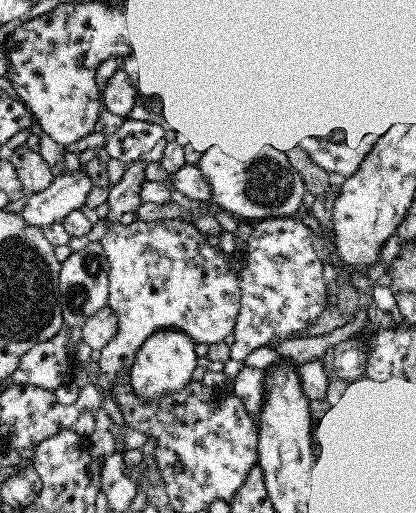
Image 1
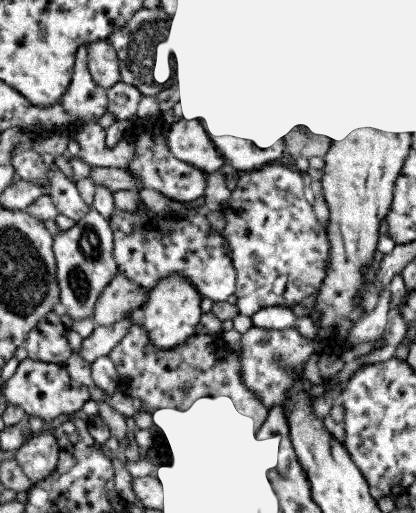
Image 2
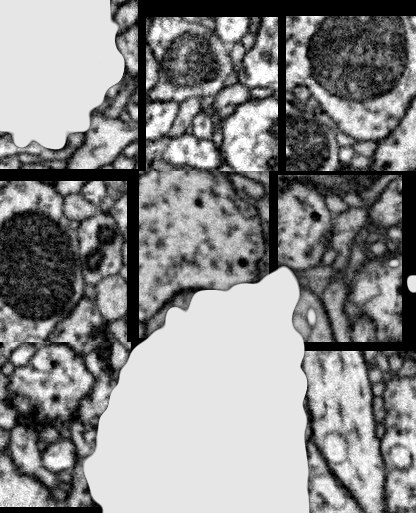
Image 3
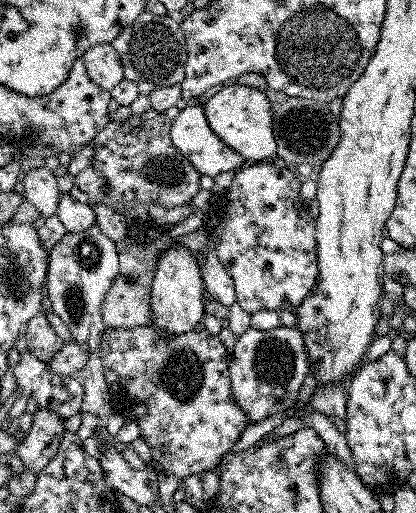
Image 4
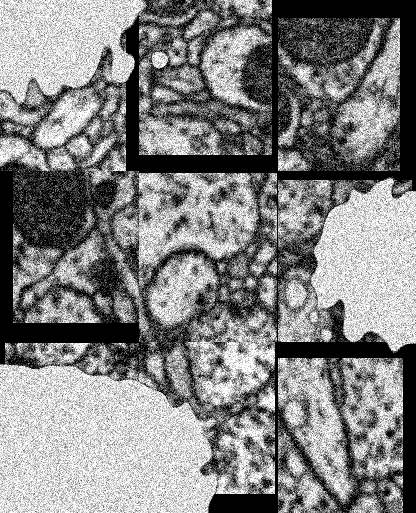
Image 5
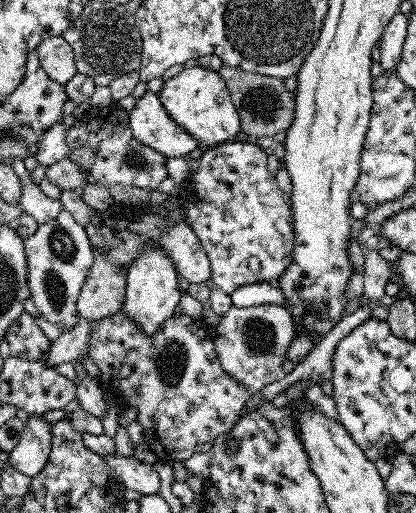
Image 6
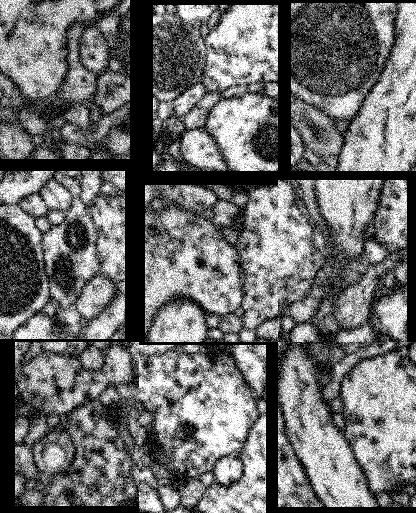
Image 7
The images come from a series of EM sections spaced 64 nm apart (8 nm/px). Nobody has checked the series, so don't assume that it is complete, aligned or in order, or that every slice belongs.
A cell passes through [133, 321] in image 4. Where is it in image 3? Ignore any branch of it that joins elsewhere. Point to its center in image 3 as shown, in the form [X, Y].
[112, 295]

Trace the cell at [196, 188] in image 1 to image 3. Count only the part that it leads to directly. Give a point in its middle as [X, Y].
[105, 140]

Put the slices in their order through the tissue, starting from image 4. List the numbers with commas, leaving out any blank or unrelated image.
4, 6, 2, 7, 1, 5, 3

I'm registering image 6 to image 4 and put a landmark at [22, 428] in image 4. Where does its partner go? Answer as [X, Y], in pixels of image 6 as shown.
[13, 429]

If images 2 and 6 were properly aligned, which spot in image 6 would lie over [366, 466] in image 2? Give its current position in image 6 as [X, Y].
[359, 432]

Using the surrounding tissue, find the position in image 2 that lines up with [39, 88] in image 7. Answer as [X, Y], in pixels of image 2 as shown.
[48, 101]

